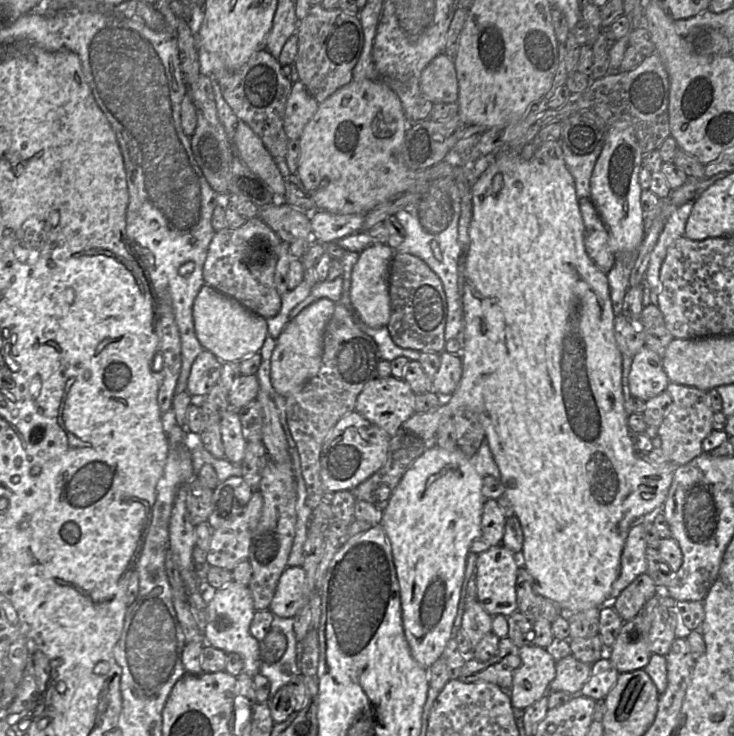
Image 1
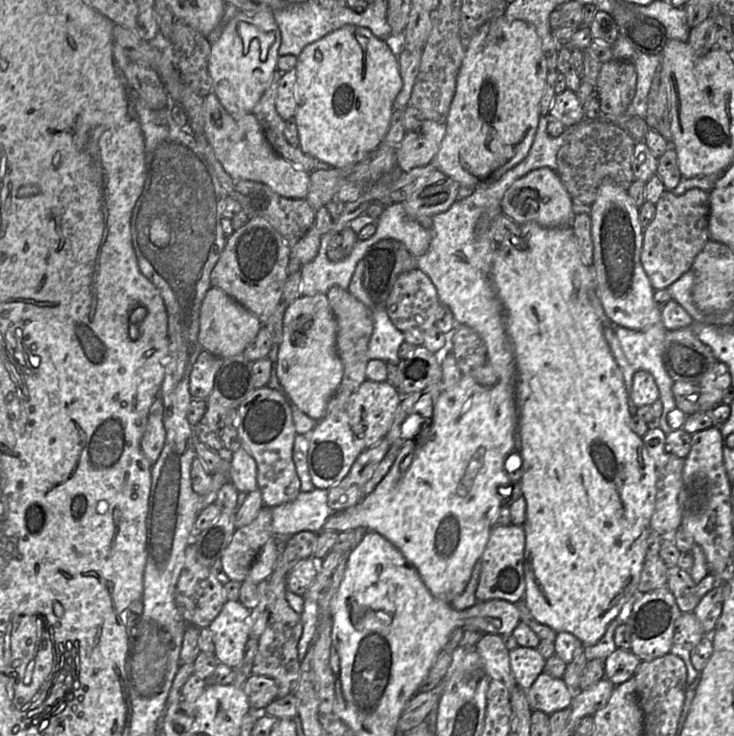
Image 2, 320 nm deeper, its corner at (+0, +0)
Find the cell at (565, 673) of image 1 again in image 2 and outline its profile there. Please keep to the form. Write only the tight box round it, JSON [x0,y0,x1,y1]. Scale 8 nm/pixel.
[526,672,573,715]

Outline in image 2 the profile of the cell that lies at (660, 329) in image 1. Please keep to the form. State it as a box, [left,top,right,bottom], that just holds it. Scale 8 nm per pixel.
[662,326,717,382]

